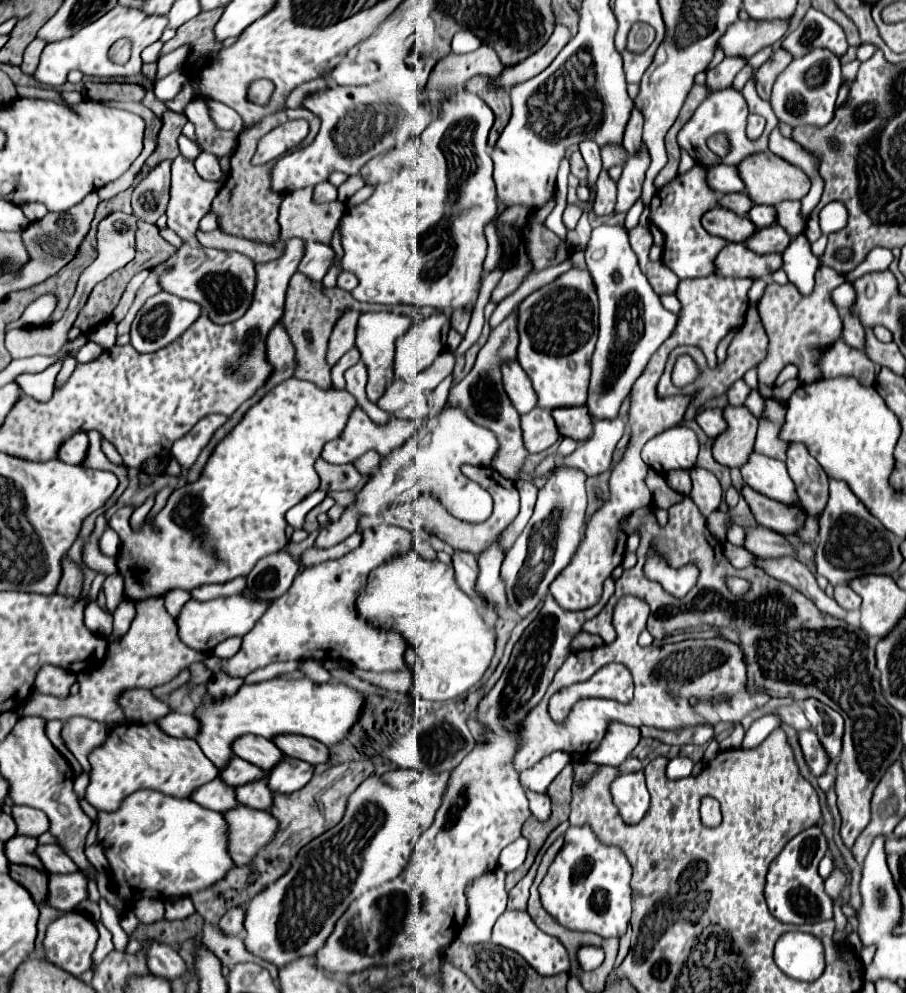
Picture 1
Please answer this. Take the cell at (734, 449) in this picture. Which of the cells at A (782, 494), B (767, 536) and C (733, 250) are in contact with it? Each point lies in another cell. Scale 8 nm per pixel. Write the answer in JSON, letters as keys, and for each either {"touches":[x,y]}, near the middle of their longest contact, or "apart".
{"A":{"touches":[747,460]},"B":"apart","C":"apart"}

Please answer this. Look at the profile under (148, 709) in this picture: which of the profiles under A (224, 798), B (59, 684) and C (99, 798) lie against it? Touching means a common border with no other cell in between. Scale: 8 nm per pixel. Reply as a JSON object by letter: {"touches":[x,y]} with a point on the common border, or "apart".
{"A":"apart","B":"apart","C":{"touches":[142,723]}}

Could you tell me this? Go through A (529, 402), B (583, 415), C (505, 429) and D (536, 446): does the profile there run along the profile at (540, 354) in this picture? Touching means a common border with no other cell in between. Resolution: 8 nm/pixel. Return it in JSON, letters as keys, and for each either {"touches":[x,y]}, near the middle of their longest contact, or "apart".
{"A":{"touches":[530,380]},"B":{"touches":[568,406]},"C":{"touches":[518,333]},"D":{"touches":[545,407]}}

